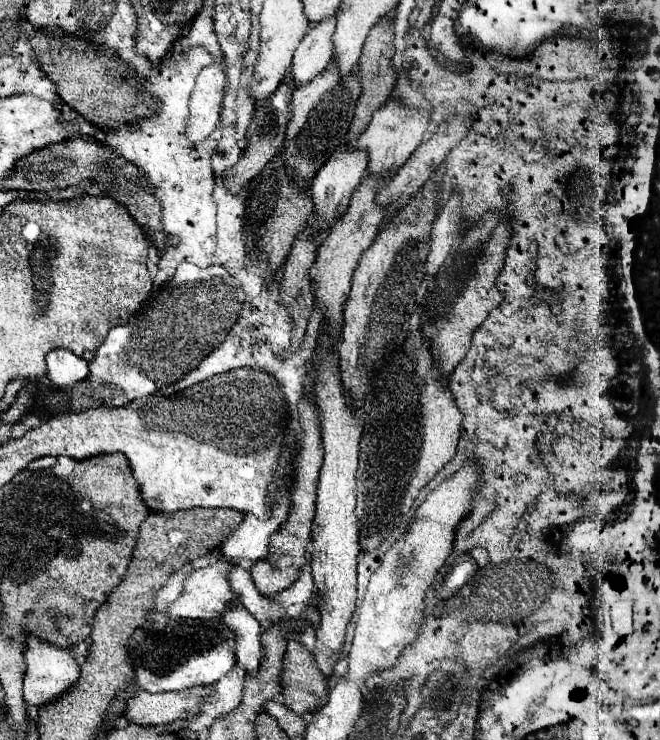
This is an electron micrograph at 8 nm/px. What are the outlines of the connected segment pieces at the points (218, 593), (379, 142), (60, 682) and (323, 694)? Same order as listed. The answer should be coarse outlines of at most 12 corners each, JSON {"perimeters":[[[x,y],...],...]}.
{"perimeters":[[[228,561],[186,575],[168,613],[218,619],[236,603]],[[396,99],[380,107],[356,149],[366,175],[388,181],[430,131],[430,113]],[[26,635],[24,699],[40,707],[78,681],[68,649]],[[288,639],[280,687],[298,715],[328,699],[312,653]]]}

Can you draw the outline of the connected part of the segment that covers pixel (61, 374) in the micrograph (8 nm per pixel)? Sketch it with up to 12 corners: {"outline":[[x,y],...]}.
{"outline":[[72,351],[46,355],[48,379],[66,389],[88,375],[88,363]]}

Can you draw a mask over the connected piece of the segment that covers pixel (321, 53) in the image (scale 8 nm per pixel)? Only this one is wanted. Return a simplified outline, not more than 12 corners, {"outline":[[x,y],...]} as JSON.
{"outline":[[334,19],[300,41],[290,67],[296,87],[328,67]]}

